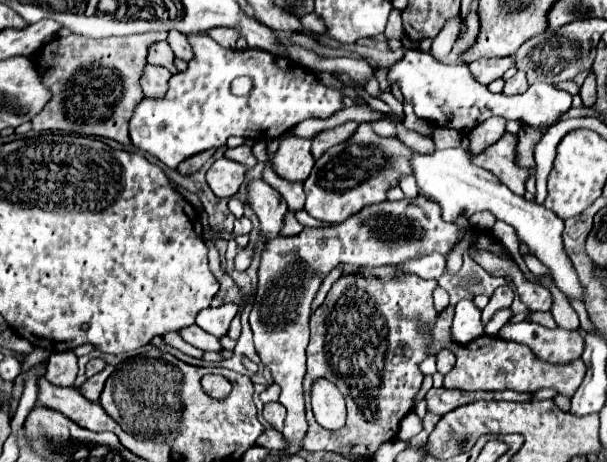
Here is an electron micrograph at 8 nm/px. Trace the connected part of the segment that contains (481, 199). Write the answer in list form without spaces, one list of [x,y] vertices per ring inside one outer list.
[[[460,147],[444,149],[444,151],[432,151],[432,153],[412,151],[410,165],[412,165],[412,173],[416,177],[418,189],[424,195],[438,201],[438,205],[442,207],[442,219],[444,221],[456,221],[458,217],[468,219],[474,213],[490,211],[496,219],[506,221],[508,225],[512,225],[518,231],[520,241],[526,243],[530,253],[534,257],[538,257],[548,267],[554,283],[558,285],[558,289],[564,295],[568,295],[572,299],[580,299],[580,301],[586,299],[586,289],[580,283],[578,273],[576,273],[570,257],[566,255],[566,249],[564,249],[564,243],[562,243],[564,223],[556,213],[552,213],[544,205],[538,205],[534,201],[528,201],[528,199],[512,193],[490,171],[472,165],[468,155]]]

